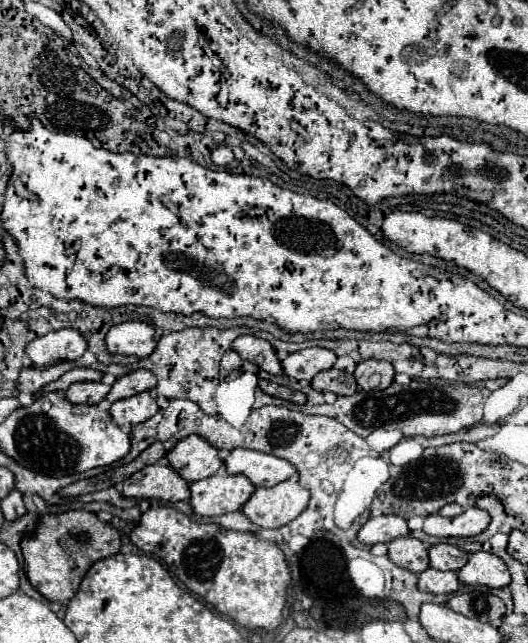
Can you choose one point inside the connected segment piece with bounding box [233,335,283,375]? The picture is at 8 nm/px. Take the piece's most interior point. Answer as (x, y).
(256, 351)

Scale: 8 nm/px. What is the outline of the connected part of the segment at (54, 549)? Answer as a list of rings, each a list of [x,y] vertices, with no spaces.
[[[67,511],[61,515],[43,515],[35,535],[23,539],[21,549],[25,557],[25,571],[31,585],[49,601],[67,605],[79,589],[89,567],[105,557],[119,553],[121,537],[115,527],[97,519],[89,511]]]

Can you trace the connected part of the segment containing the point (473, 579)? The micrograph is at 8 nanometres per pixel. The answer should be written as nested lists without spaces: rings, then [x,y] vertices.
[[[473,553],[465,567],[457,571],[457,577],[465,585],[485,585],[485,587],[507,587],[511,583],[509,569],[493,553]]]

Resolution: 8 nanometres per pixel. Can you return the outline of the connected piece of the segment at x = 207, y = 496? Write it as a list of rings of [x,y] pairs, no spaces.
[[[217,471],[213,477],[191,483],[189,491],[189,503],[193,511],[201,517],[215,517],[241,509],[241,505],[251,497],[255,487],[243,475]]]

